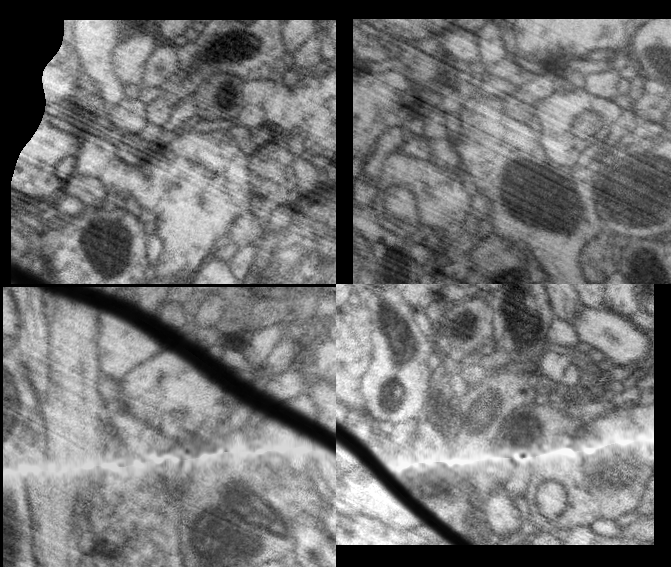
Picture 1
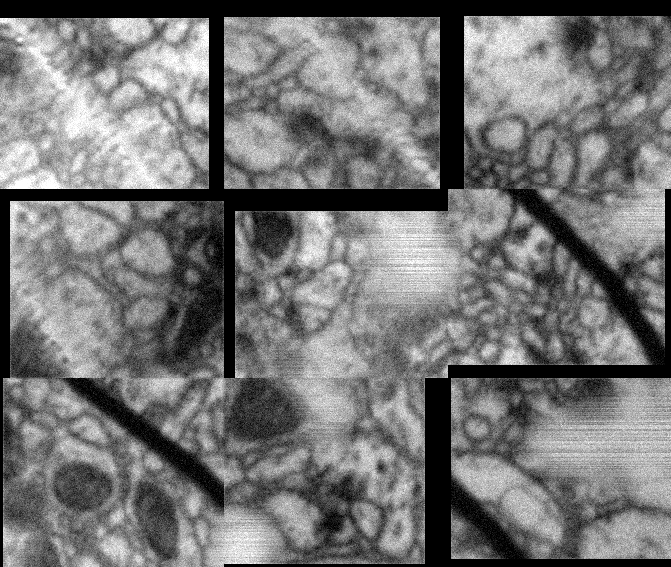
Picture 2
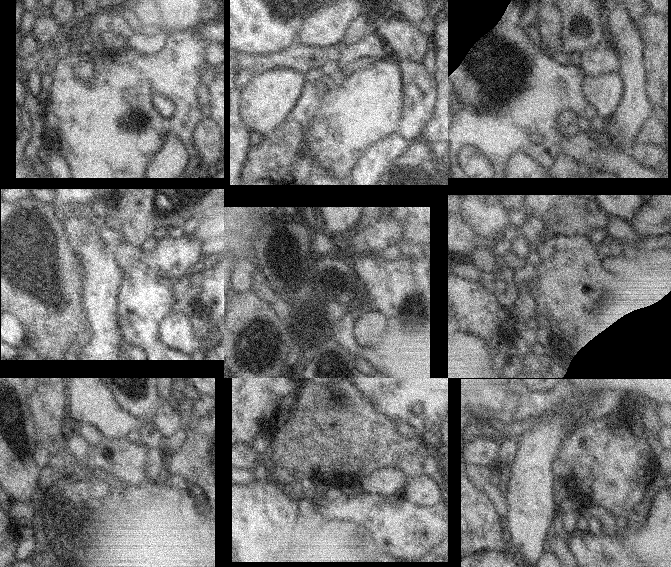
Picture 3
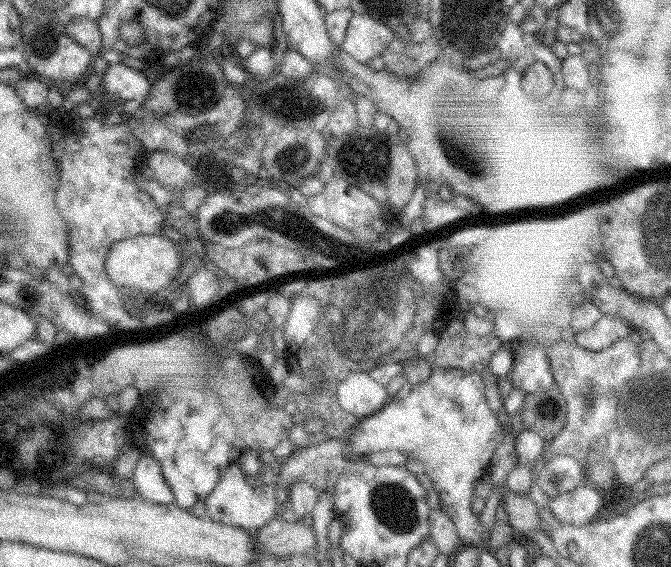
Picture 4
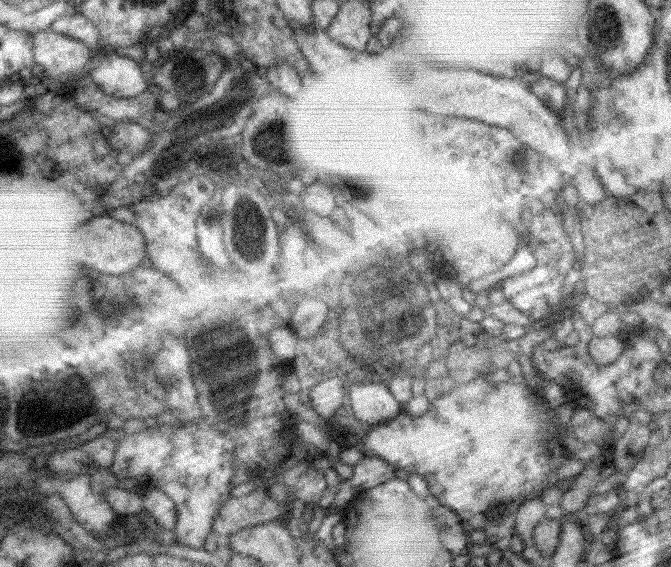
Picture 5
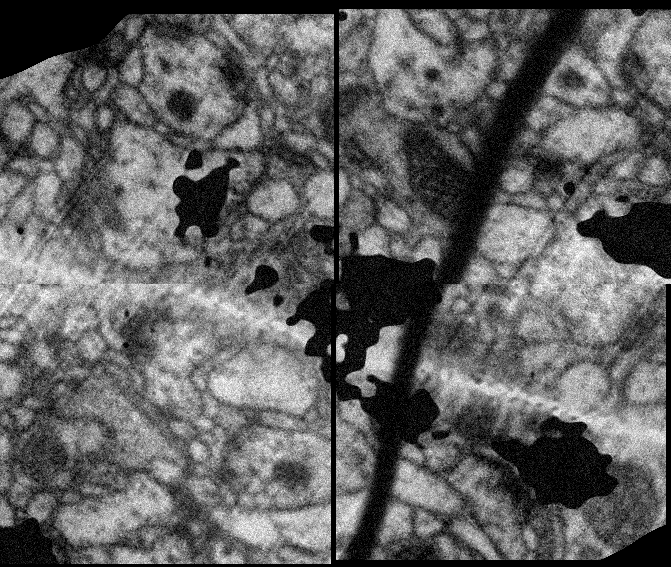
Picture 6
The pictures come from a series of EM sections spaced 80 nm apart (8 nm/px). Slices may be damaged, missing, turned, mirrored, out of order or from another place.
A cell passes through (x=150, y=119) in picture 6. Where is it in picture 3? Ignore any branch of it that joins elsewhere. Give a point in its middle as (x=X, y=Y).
(x=206, y=138)

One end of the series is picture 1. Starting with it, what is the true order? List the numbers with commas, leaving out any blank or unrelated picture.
1, 4, 6, 5, 2, 3

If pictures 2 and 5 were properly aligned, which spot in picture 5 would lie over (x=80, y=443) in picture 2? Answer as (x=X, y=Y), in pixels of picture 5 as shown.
(x=279, y=97)

